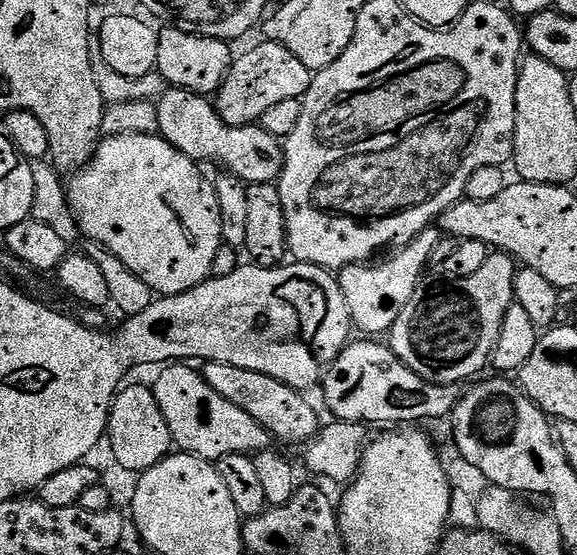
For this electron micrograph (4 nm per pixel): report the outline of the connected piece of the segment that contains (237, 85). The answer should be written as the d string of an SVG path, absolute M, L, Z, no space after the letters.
M263 40L262 45L233 58L230 70L218 88L212 104L226 125L252 125L261 122L264 111L283 99L303 98L312 80L312 70L304 67L292 51L275 41Z

